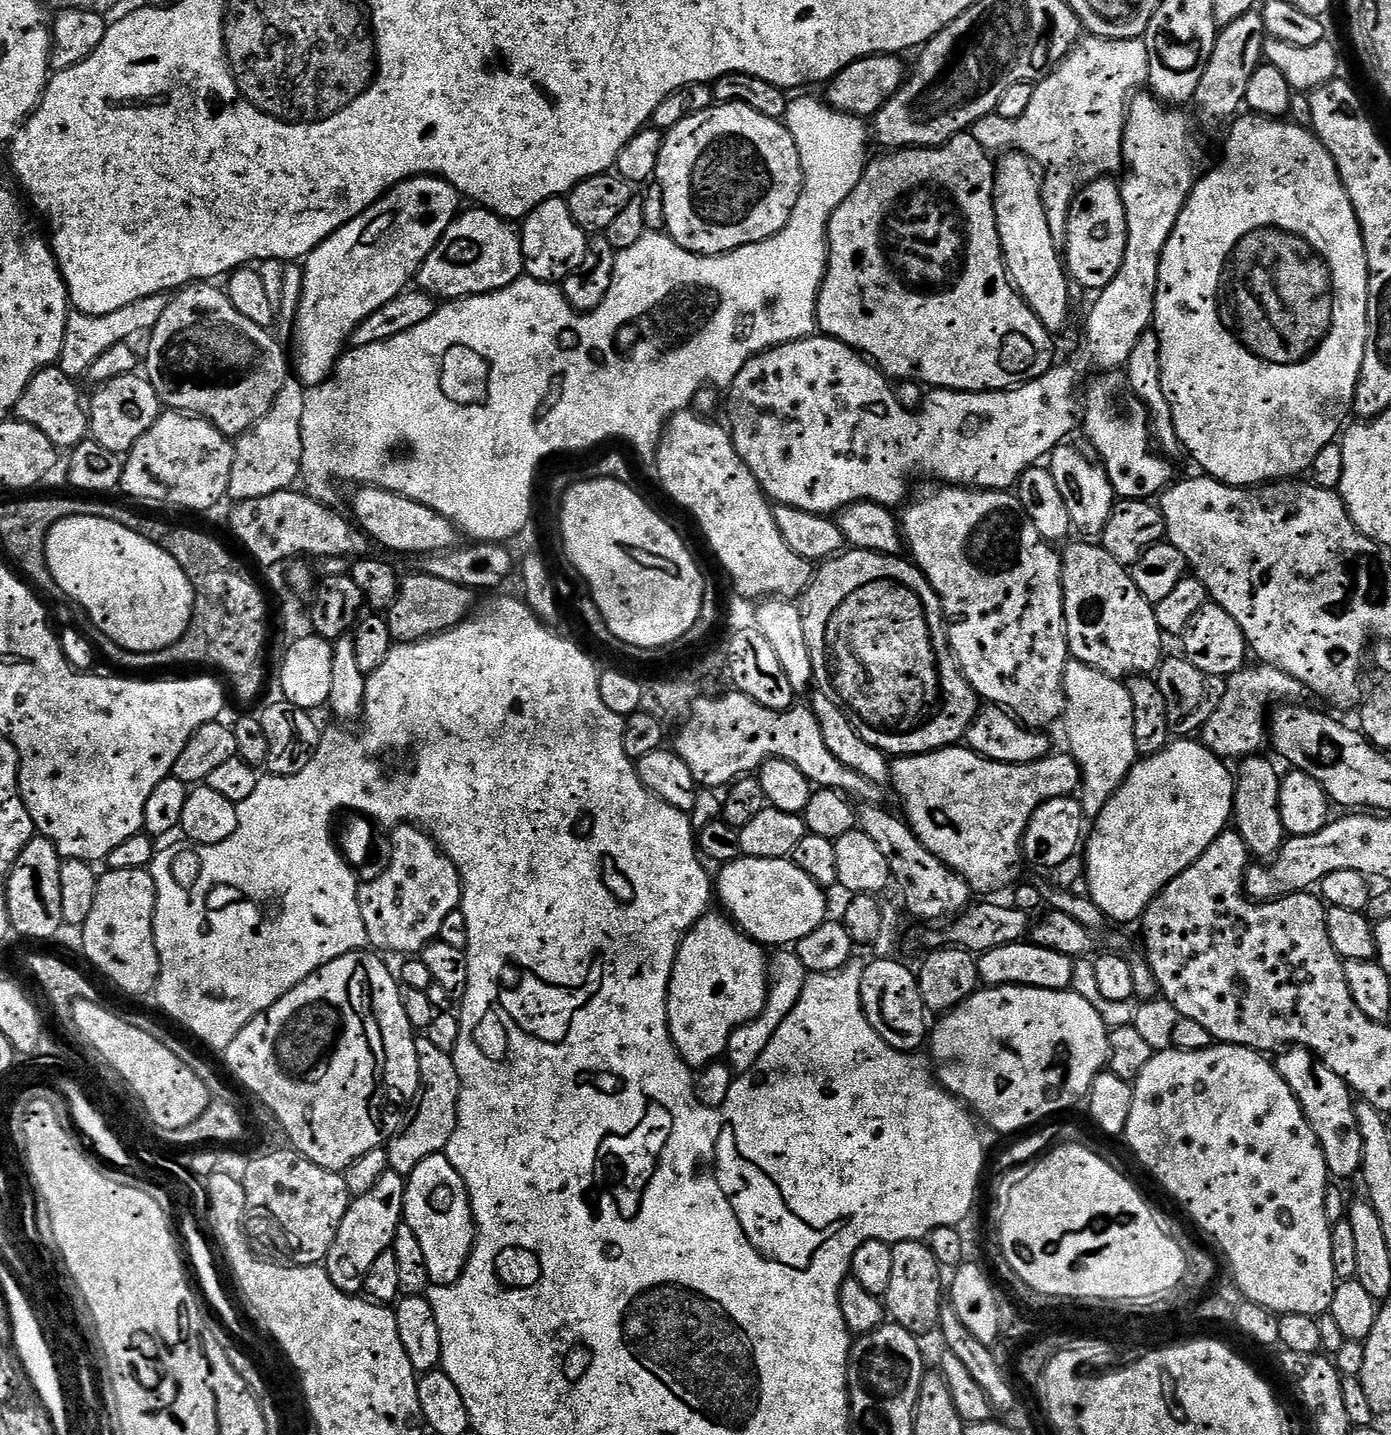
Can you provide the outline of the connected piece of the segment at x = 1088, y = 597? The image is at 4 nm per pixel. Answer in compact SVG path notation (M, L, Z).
M1096 542L1080 543L1084 544L1069 543L1069 548L1063 549L1060 566L1068 651L1071 659L1080 660L1086 666L1113 678L1155 673L1165 655L1165 637L1158 626L1155 607L1140 593L1138 586L1132 581L1129 569L1119 564L1103 546Z

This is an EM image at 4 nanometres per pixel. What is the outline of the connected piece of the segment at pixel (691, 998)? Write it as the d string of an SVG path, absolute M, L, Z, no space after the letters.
M709 911L708 915L702 917L691 931L684 936L684 941L680 945L680 953L676 956L676 967L672 970L672 983L668 986L668 1028L672 1031L672 1041L680 1052L681 1058L693 1070L703 1070L709 1065L717 1063L727 1053L728 1043L732 1032L738 1030L744 1024L749 1024L753 1019L762 1014L767 1005L768 992L770 987L770 956L764 952L765 949L757 944L755 940L746 932L740 931L727 915L719 911Z

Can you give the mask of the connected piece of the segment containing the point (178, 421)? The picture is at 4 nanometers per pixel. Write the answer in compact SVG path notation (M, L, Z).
M164 410L154 426L126 453L120 488L136 500L204 512L227 497L234 458L233 441L209 420Z

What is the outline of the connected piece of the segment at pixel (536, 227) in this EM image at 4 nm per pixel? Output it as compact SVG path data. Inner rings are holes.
M564 198L542 202L524 217L519 234L525 273L533 280L541 280L543 284L559 285L567 276L580 269L588 253L589 233L583 232L578 222L574 222L567 199Z

